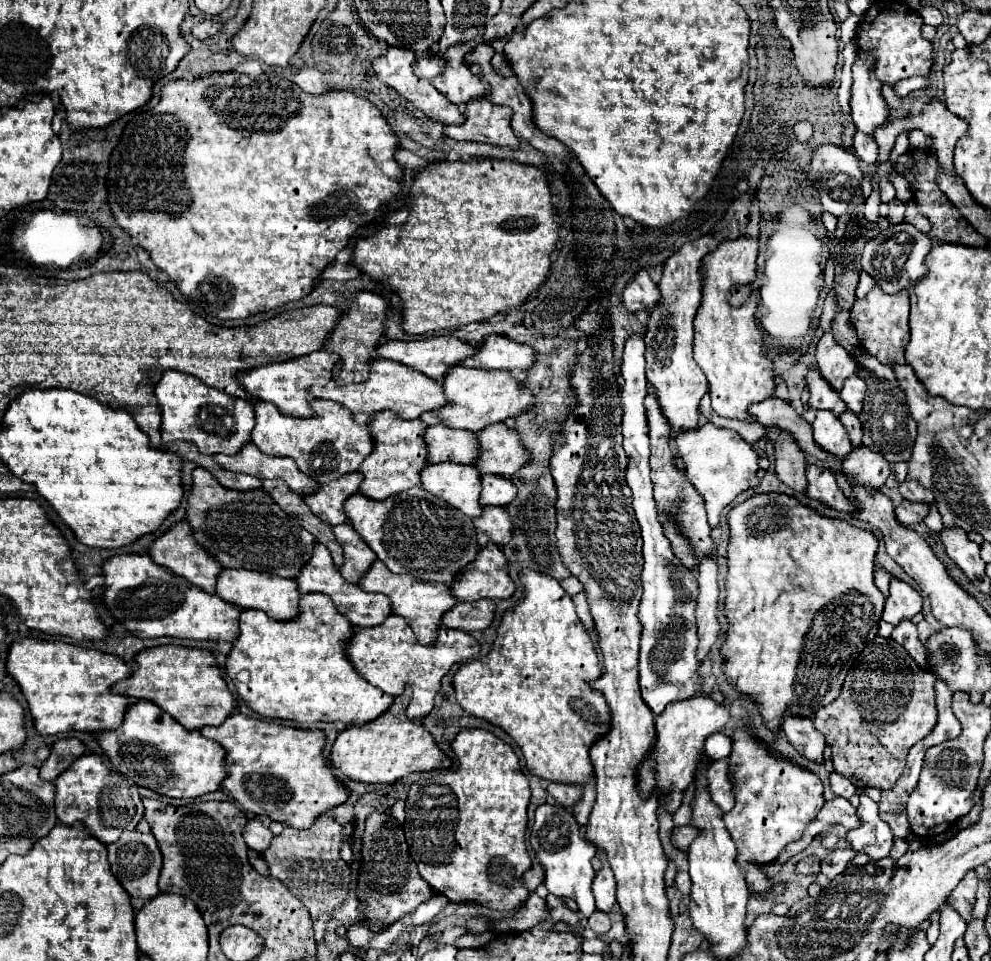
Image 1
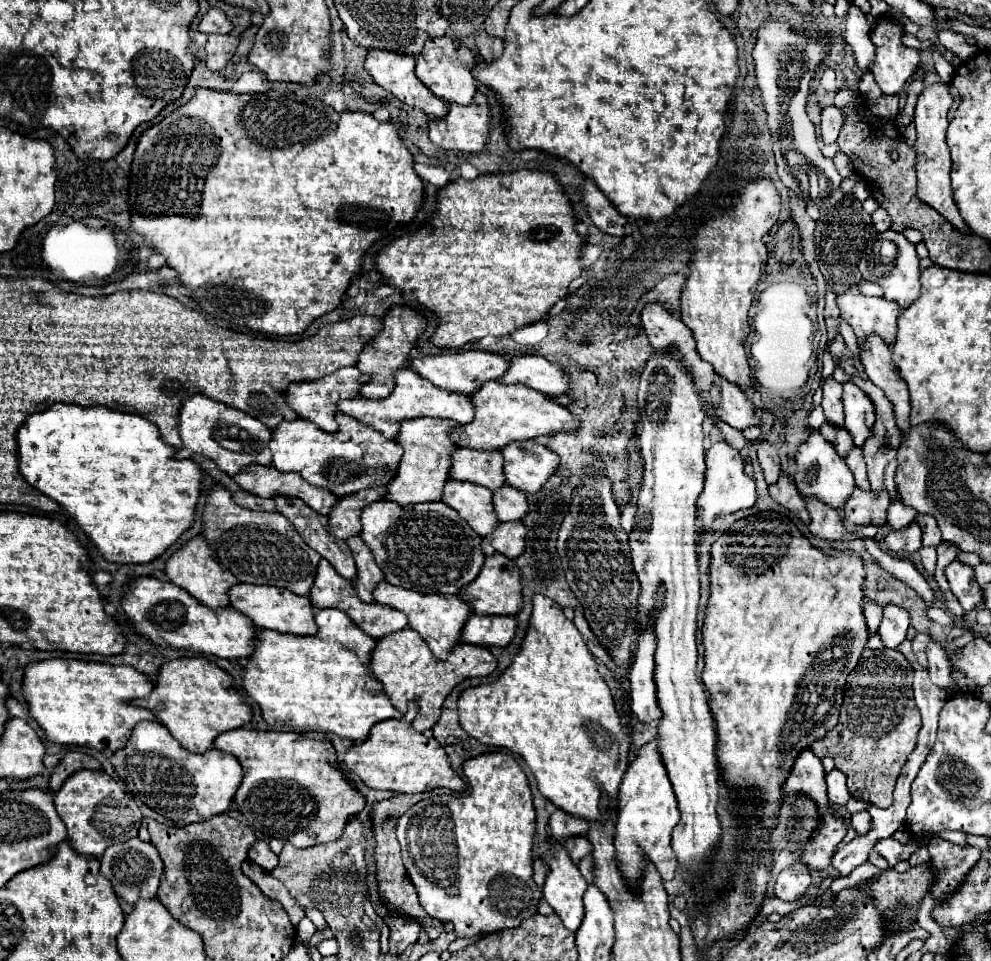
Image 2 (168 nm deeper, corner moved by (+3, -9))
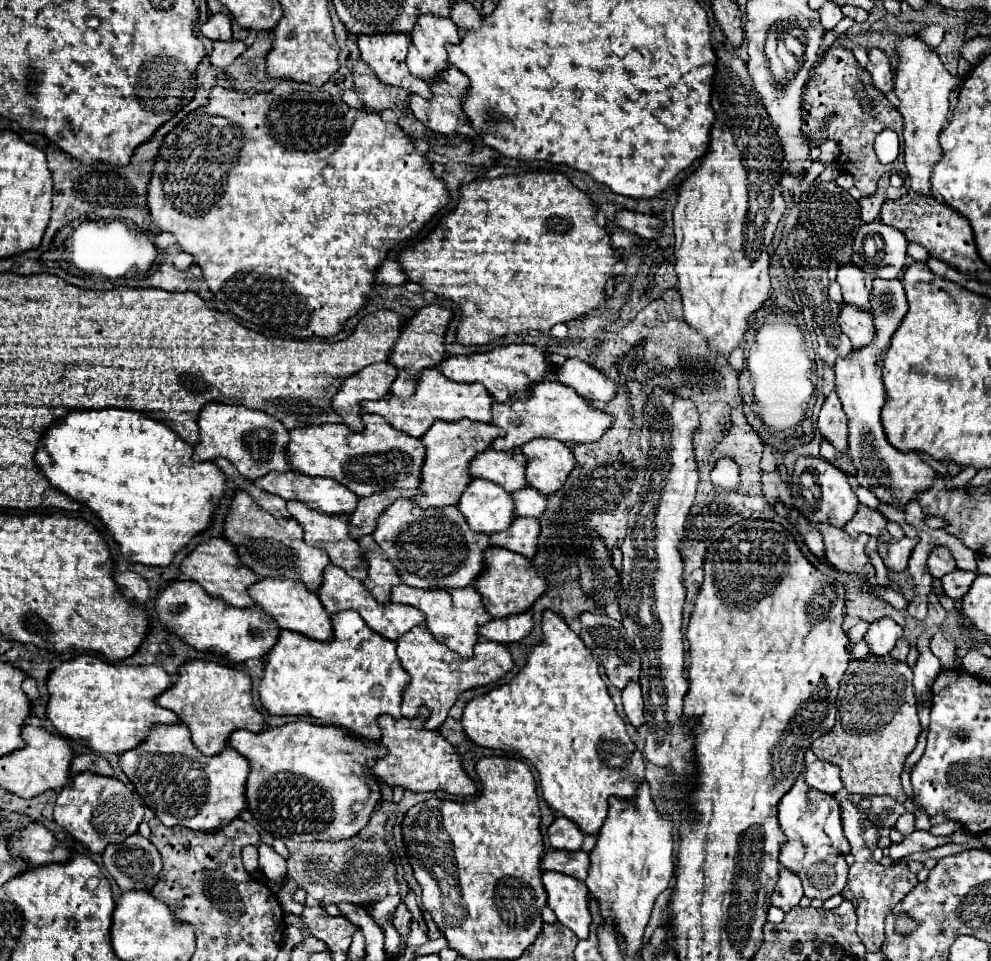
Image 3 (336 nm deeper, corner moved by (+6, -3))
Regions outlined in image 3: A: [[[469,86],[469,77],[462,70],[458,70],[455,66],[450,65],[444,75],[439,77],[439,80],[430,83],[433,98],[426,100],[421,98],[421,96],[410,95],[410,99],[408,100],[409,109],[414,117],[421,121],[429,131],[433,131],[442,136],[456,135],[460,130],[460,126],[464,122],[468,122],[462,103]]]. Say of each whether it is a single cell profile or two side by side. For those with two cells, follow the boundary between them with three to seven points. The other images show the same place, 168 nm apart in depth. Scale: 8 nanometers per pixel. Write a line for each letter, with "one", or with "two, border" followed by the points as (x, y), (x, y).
A: one

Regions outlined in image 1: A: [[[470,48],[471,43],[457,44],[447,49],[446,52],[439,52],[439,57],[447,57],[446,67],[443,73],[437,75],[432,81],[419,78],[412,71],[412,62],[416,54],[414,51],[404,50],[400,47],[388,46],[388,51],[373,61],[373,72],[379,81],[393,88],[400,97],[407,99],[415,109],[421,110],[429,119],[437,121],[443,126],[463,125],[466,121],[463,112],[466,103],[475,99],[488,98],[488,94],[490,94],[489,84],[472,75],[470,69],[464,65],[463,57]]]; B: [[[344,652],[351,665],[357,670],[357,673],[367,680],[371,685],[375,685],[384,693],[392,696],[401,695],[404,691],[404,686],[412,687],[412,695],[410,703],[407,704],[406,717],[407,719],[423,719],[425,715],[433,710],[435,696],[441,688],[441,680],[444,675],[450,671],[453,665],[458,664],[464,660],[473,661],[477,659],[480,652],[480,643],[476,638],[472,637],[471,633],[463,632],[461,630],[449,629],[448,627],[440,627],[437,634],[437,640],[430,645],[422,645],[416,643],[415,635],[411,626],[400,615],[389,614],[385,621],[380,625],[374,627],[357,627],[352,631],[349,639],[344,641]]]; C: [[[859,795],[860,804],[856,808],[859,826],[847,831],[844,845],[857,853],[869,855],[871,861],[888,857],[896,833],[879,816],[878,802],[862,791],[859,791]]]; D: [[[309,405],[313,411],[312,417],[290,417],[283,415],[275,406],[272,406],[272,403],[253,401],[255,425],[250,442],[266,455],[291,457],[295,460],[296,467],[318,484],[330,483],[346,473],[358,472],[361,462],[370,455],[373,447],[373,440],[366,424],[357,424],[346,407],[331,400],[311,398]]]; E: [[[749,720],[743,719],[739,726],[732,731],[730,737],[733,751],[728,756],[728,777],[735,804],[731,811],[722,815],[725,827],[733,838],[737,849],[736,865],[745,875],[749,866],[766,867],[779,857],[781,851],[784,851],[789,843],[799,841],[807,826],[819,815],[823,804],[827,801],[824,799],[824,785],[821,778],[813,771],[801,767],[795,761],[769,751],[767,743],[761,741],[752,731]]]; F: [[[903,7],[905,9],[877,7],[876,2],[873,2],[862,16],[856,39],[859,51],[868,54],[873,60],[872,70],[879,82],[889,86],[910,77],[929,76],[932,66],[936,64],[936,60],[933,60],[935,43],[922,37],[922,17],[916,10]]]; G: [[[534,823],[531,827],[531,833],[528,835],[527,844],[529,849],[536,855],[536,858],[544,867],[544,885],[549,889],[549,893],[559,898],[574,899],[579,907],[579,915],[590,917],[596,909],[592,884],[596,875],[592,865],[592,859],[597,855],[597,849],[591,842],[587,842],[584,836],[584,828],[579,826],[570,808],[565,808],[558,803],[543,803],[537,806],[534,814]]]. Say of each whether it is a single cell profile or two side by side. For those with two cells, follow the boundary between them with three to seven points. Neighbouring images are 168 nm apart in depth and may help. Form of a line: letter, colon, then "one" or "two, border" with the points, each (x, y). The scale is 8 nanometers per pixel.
A: two, border (432, 81), (431, 83), (444, 96), (462, 109)
B: one
C: one
D: one
E: one
F: one
G: one

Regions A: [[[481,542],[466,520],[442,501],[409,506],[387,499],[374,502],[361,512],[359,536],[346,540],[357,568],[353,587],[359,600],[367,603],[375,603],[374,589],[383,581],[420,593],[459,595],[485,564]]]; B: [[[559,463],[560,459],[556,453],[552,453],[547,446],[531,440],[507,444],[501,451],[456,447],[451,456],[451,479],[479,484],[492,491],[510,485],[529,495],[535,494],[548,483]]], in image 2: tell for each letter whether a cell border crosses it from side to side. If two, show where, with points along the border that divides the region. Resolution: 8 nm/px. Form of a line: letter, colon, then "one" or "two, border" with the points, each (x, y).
A: two, border (359, 535), (372, 552), (372, 558), (381, 570), (385, 580)
B: two, border (501, 451), (500, 454), (504, 460), (504, 478), (507, 484)

